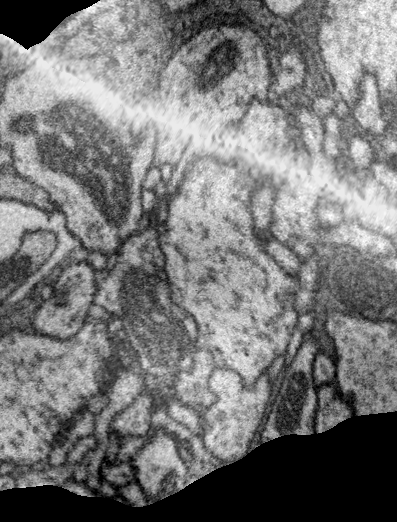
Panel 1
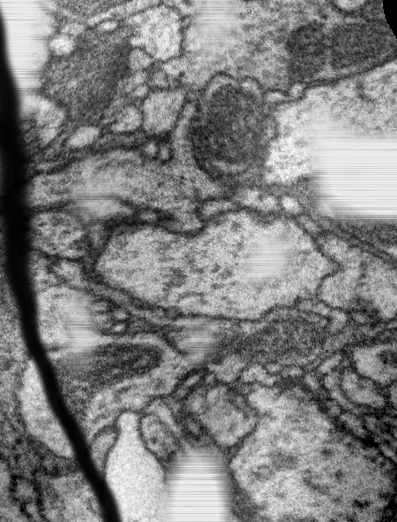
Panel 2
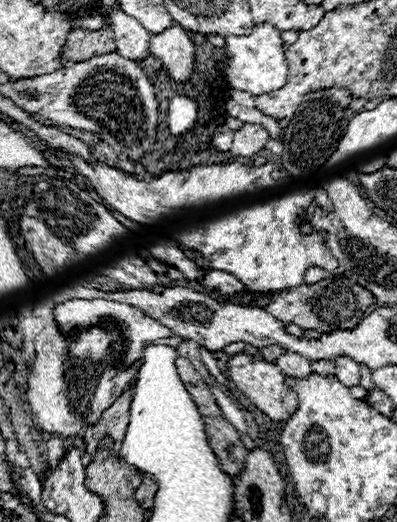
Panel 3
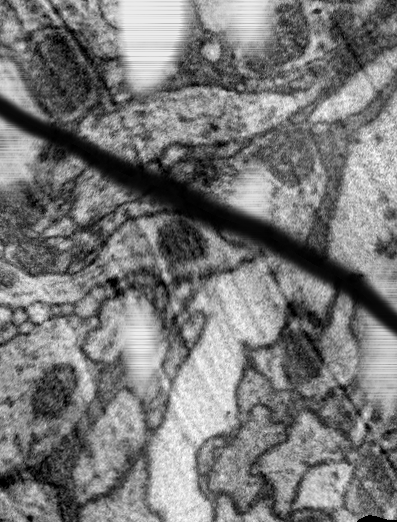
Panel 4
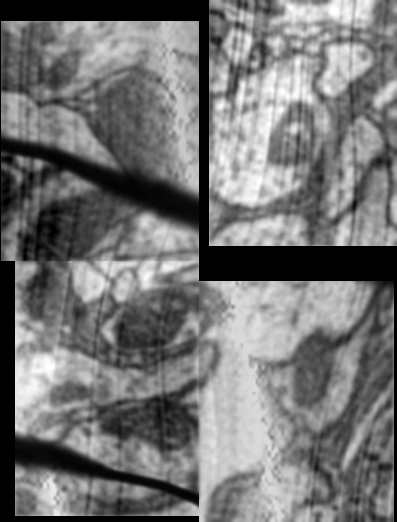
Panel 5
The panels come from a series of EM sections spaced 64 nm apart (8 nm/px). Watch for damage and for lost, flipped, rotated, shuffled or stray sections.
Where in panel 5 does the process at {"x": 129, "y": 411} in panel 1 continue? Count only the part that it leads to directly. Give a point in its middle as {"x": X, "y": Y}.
{"x": 240, "y": 43}

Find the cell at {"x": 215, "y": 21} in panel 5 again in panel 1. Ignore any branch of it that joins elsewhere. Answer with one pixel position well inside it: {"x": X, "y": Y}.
{"x": 120, "y": 473}

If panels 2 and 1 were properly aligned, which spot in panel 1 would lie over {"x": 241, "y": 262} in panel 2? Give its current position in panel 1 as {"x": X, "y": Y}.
{"x": 232, "y": 286}

